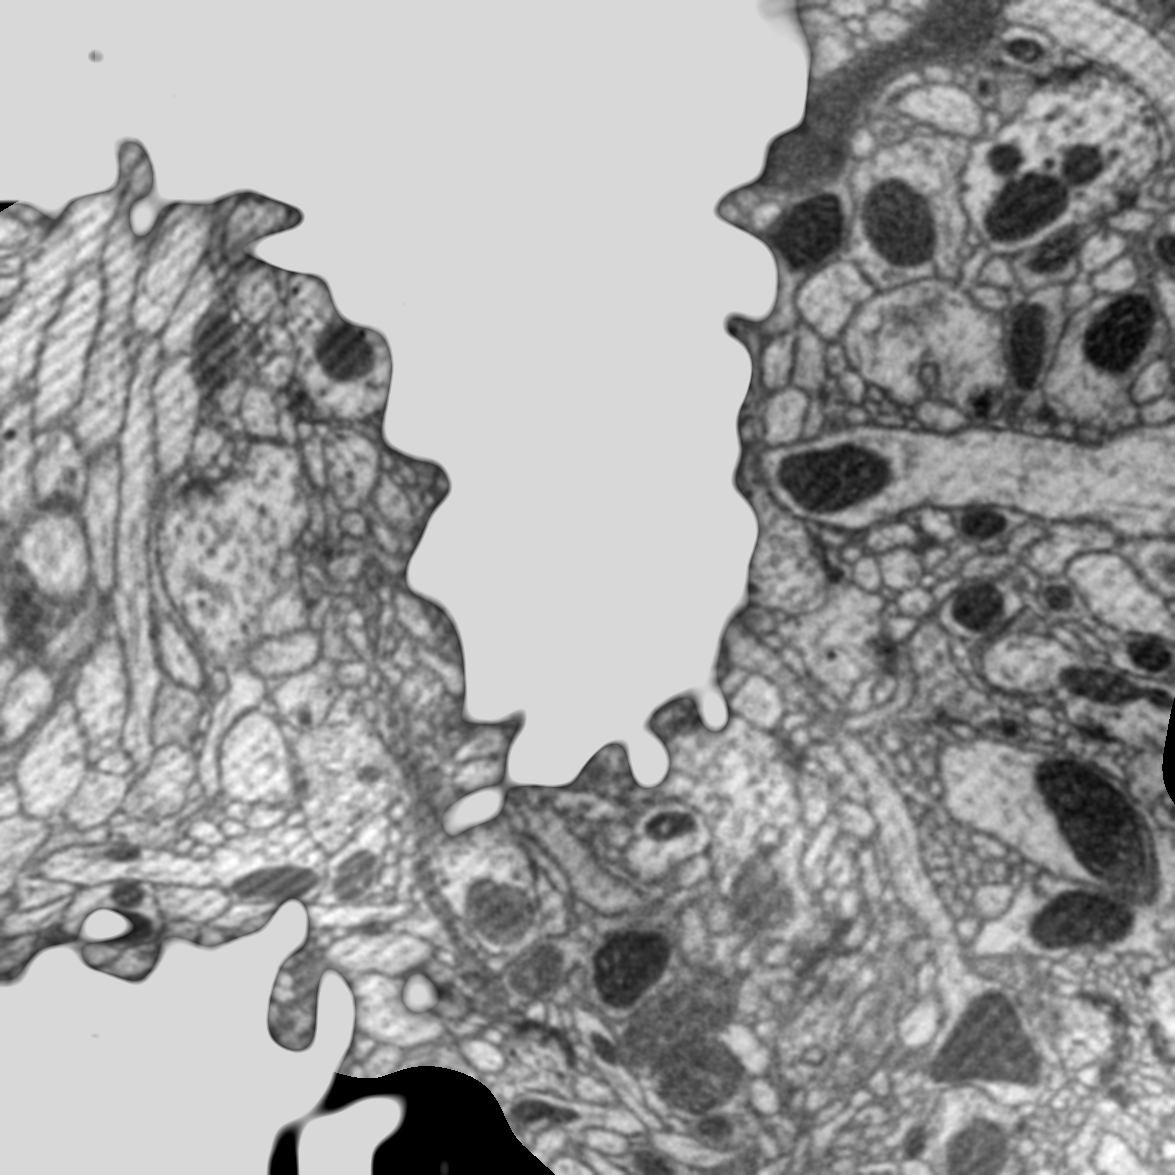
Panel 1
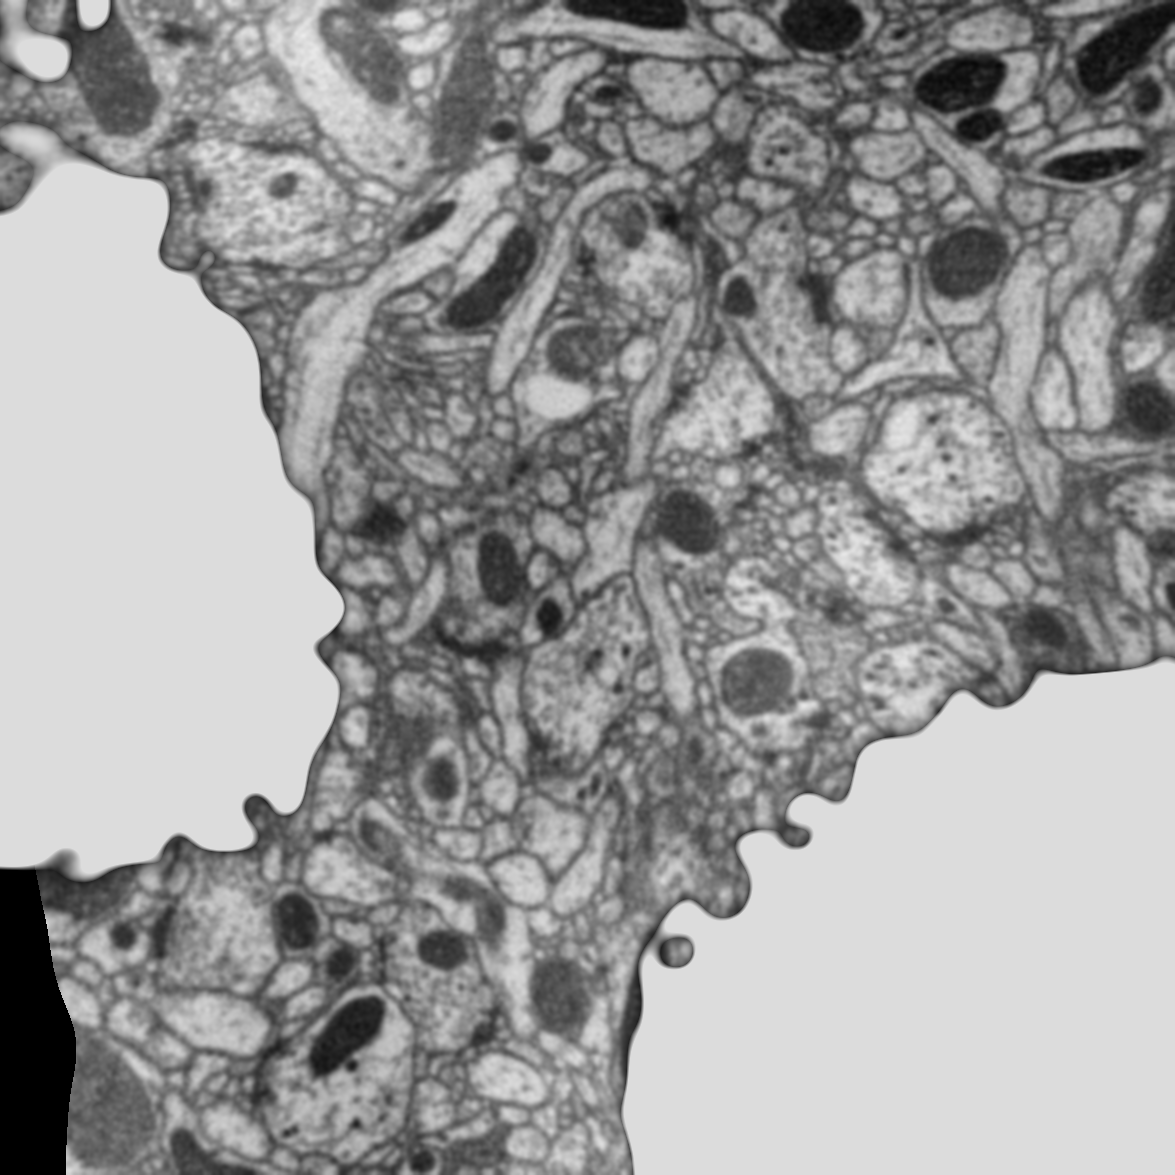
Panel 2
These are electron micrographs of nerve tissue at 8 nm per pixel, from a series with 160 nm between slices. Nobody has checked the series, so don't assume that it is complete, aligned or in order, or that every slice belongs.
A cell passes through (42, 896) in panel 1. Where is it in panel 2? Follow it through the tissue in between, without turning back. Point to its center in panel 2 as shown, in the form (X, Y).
(1022, 148)

